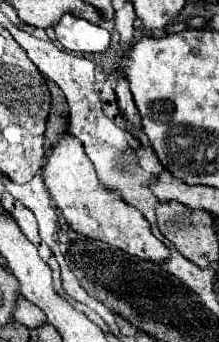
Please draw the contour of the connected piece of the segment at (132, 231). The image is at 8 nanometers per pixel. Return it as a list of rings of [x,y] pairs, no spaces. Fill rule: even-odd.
[[[63,134],[55,144],[55,148],[49,150],[49,156],[43,166],[43,182],[55,206],[61,210],[65,222],[75,232],[91,240],[101,240],[131,256],[149,260],[155,264],[163,264],[167,258],[171,258],[169,248],[151,234],[149,222],[143,218],[143,214],[99,184],[91,160],[87,160],[83,146],[75,142],[71,134]]]

